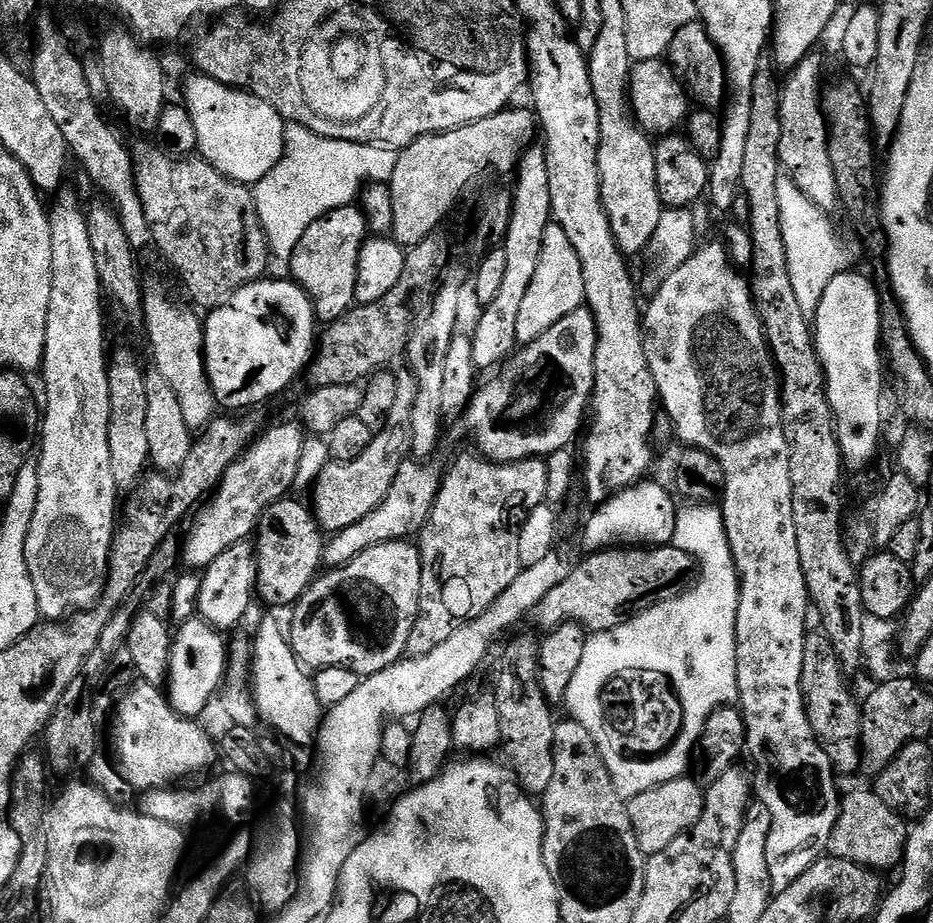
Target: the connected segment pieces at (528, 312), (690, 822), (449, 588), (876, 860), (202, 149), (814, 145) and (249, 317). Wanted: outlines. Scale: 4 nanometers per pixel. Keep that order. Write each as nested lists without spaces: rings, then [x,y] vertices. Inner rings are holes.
[[[553,222],[546,226],[542,234],[542,254],[538,257],[538,268],[534,270],[534,278],[526,290],[526,298],[522,298],[516,327],[517,341],[526,345],[534,342],[534,338],[542,338],[542,334],[546,334],[554,322],[562,322],[566,314],[574,314],[574,310],[582,307],[585,307],[582,262],[578,262],[578,253],[574,251],[570,238],[566,238],[566,230]]]
[[[688,774],[679,776],[676,780],[659,784],[656,788],[646,790],[627,801],[630,822],[634,826],[638,846],[644,851],[645,857],[664,852],[666,846],[674,842],[674,838],[689,832],[698,822],[704,809],[705,789],[699,779],[691,780],[690,777]]]
[[[479,454],[473,456],[460,456],[452,465],[449,466],[448,472],[443,477],[440,485],[440,493],[436,495],[436,501],[432,507],[430,518],[424,527],[418,533],[418,547],[420,549],[420,557],[422,558],[422,586],[420,587],[420,609],[416,615],[414,622],[414,630],[410,630],[410,638],[408,639],[408,656],[422,656],[430,654],[430,650],[434,650],[434,646],[446,642],[446,638],[450,638],[450,634],[454,634],[454,630],[458,630],[462,626],[466,626],[466,622],[470,622],[474,618],[478,618],[488,609],[494,602],[494,598],[498,598],[498,594],[502,594],[502,590],[506,590],[506,586],[510,586],[510,582],[514,582],[514,578],[518,578],[521,570],[520,559],[518,558],[518,538],[520,531],[524,525],[524,517],[529,512],[533,512],[538,505],[547,501],[546,494],[546,470],[547,463],[543,459],[519,460],[513,464],[496,464],[492,460],[485,460]]]
[[[876,791],[852,792],[849,796],[847,793],[840,801],[838,822],[833,824],[827,855],[837,860],[861,864],[862,867],[873,870],[899,869],[910,831],[909,825],[904,824],[907,824],[905,817],[886,806]]]
[[[192,74],[184,88],[182,103],[194,122],[196,146],[203,163],[237,184],[255,186],[280,161],[286,122],[254,94],[218,83],[214,78]]]
[[[809,54],[803,61],[796,64],[787,73],[788,81],[783,81],[780,93],[780,162],[783,171],[791,176],[793,182],[810,198],[822,211],[832,214],[840,204],[840,191],[836,185],[834,166],[828,153],[828,128],[824,125],[824,109],[822,107],[822,83],[820,75],[824,72],[824,60],[817,54]]]
[[[261,278],[251,284],[247,284],[245,288],[240,288],[232,296],[229,296],[223,304],[217,308],[211,309],[207,313],[206,319],[203,321],[204,326],[204,369],[208,372],[208,382],[212,387],[212,393],[216,396],[216,403],[221,409],[232,410],[228,408],[240,408],[236,410],[248,410],[253,406],[260,406],[263,400],[268,400],[271,396],[276,396],[296,375],[305,371],[306,365],[309,363],[310,357],[314,352],[314,341],[318,336],[318,321],[315,312],[312,311],[312,304],[308,300],[307,294],[291,279],[285,280],[268,280],[269,278]]]

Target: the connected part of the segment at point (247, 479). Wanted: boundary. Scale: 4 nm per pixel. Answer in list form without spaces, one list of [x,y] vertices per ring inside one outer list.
[[[299,423],[296,424],[269,427],[226,470],[219,482],[218,491],[195,513],[196,521],[193,522],[188,537],[183,537],[182,560],[184,564],[188,563],[185,565],[189,569],[206,569],[210,562],[214,562],[214,558],[218,558],[218,554],[226,554],[226,550],[230,550],[230,546],[240,540],[248,540],[255,533],[256,524],[264,511],[291,493],[288,491],[300,472],[300,459],[304,456],[304,436],[306,437],[305,429]]]

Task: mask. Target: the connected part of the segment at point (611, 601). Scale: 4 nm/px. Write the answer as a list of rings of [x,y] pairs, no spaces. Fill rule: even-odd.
[[[617,546],[607,550],[601,550],[585,555],[585,560],[581,564],[577,563],[573,567],[572,573],[538,606],[530,613],[530,620],[533,620],[538,627],[543,630],[551,630],[563,624],[581,624],[589,633],[605,632],[614,630],[622,626],[639,612],[645,612],[653,604],[661,604],[664,600],[670,600],[674,596],[679,596],[693,583],[694,573],[698,568],[698,561],[695,556],[691,556],[686,550],[678,550],[675,546]]]

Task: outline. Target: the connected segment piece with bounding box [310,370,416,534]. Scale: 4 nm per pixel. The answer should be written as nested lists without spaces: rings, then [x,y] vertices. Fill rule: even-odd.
[[[404,370],[404,373],[401,371],[396,381],[398,398],[394,398],[394,410],[390,410],[387,424],[373,435],[370,446],[366,446],[366,450],[362,450],[362,454],[359,458],[354,458],[354,462],[325,463],[325,468],[316,480],[310,507],[325,533],[335,534],[346,530],[346,526],[354,526],[354,522],[362,522],[362,518],[366,518],[366,514],[370,514],[370,510],[377,508],[382,498],[386,498],[398,470],[404,464],[410,448],[409,425],[412,423],[416,381],[408,370]]]

